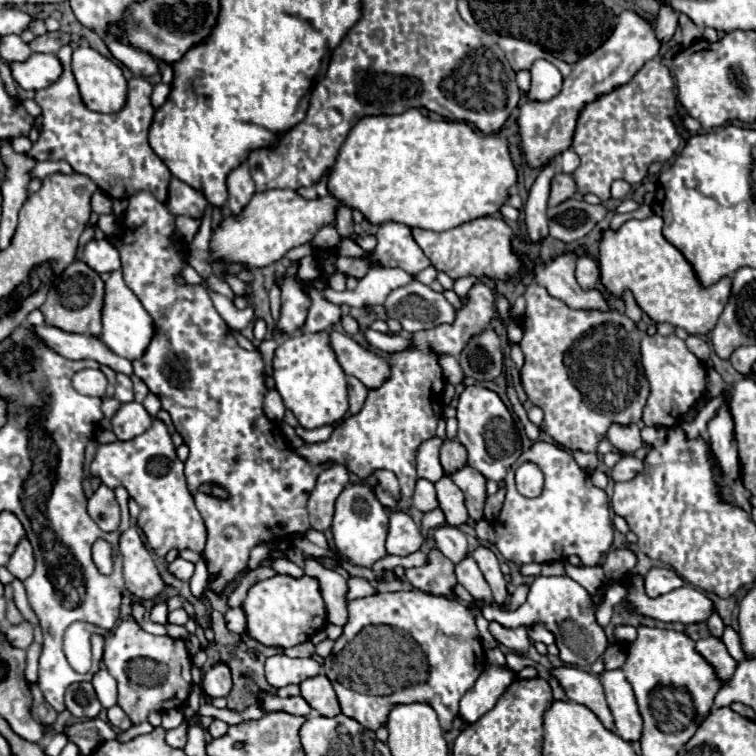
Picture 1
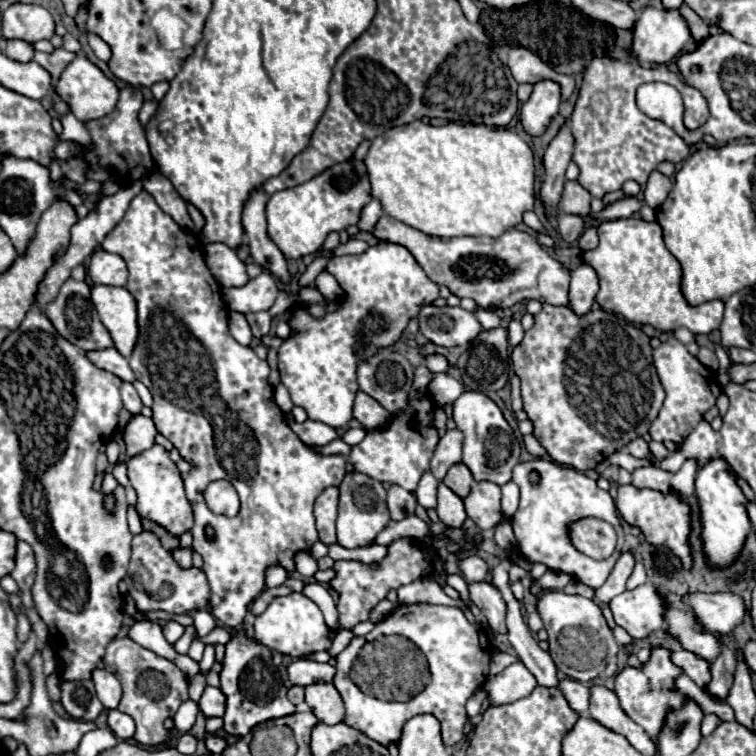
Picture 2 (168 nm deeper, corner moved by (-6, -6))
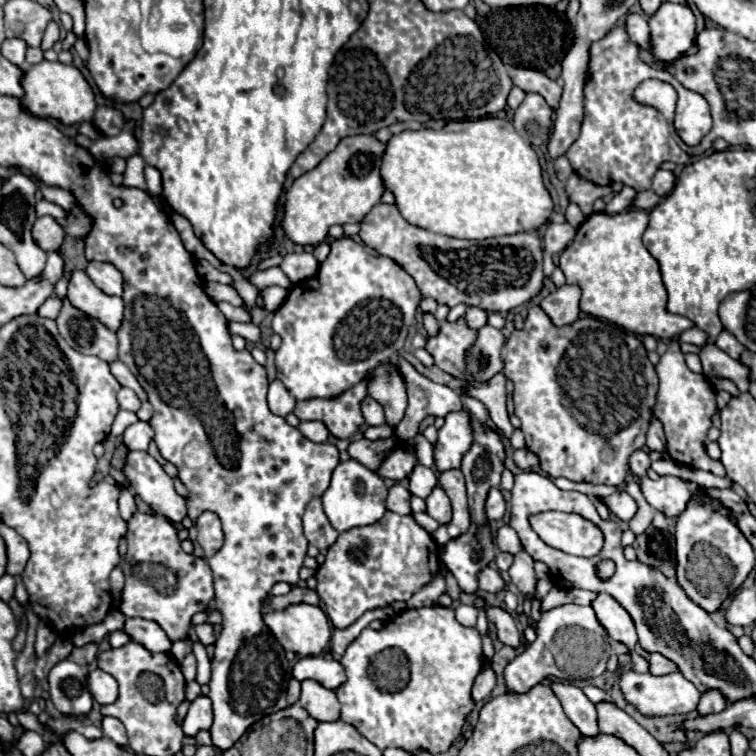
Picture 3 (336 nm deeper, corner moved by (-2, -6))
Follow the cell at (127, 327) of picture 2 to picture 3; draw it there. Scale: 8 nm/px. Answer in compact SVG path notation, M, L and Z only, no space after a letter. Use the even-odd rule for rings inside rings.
M74 270L68 282L68 300L74 308L100 320L110 330L118 330L122 322L124 302L118 296L108 296L100 292L84 270Z

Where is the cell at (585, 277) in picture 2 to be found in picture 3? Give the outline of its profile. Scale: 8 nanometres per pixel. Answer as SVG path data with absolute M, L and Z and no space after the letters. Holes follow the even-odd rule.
M562 286L548 294L542 302L540 308L550 316L552 324L556 326L566 326L572 324L580 316L580 288L578 286Z

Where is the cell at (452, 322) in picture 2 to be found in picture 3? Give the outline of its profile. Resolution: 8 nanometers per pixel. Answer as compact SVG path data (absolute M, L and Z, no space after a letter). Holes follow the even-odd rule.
M468 308L466 310L466 322L472 330L480 330L488 322L488 312L482 308Z

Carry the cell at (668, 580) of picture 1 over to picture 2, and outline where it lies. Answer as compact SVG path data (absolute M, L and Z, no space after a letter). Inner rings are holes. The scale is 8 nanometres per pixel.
M642 584L622 592L610 600L614 622L632 638L646 638L664 624L664 612L668 612L668 600L672 600L672 596L674 594L664 596L656 584Z

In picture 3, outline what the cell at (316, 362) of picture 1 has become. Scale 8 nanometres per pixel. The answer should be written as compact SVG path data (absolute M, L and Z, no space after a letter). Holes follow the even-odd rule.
M348 236L334 240L330 248L328 258L320 262L318 272L290 288L288 300L274 312L272 320L272 330L282 338L282 346L276 352L278 380L296 400L334 398L358 384L372 368L376 368L376 364L394 358L394 352L398 354L406 342L408 328L414 322L416 308L422 300L412 276L394 260L372 256L362 244Z

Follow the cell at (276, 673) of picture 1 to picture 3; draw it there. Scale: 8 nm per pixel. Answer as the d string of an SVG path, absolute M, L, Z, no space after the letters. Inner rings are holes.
M322 656L300 658L294 664L294 672L292 674L300 682L312 678L312 680L316 680L316 682L324 684L326 688L332 688L332 690L336 690L346 680L346 674L344 674L342 664L336 662L336 660L326 660Z

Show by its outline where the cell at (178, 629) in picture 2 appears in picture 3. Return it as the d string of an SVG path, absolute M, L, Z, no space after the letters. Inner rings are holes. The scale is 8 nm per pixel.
M126 618L124 622L124 632L130 636L132 642L142 644L144 648L148 648L150 652L170 652L170 640L164 634L164 630L152 622L152 620L144 620L144 618Z

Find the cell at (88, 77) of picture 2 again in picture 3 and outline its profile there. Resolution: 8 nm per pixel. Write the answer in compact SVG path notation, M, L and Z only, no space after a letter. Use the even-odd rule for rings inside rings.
M42 60L40 64L32 64L22 74L22 88L24 88L24 96L20 98L20 104L22 108L28 108L28 112L32 112L32 116L36 118L52 118L68 126L68 124L92 120L94 116L96 110L94 92L84 80L82 72L74 66L48 62L48 60Z

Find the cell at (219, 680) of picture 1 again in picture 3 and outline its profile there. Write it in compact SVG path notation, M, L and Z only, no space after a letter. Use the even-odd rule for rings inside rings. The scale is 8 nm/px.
M198 696L182 720L182 732L184 736L194 738L200 730L210 730L210 726L212 726L212 702L206 696Z

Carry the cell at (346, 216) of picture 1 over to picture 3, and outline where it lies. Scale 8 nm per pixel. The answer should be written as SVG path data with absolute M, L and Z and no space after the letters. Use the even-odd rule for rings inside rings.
M376 204L360 226L358 236L362 242L380 256L388 256L400 264L414 278L422 298L434 298L438 304L450 308L466 304L486 312L506 314L542 290L542 244L536 232L518 232L486 240L458 240L406 222L400 210L390 204Z

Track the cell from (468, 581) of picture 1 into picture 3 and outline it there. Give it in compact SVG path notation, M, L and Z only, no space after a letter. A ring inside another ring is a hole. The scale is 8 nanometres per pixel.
M490 608L488 620L490 620L490 624L496 626L496 634L498 634L498 640L502 644L512 646L512 648L520 648L522 634L518 632L518 628L516 628L516 624L508 612L504 612L502 608Z

